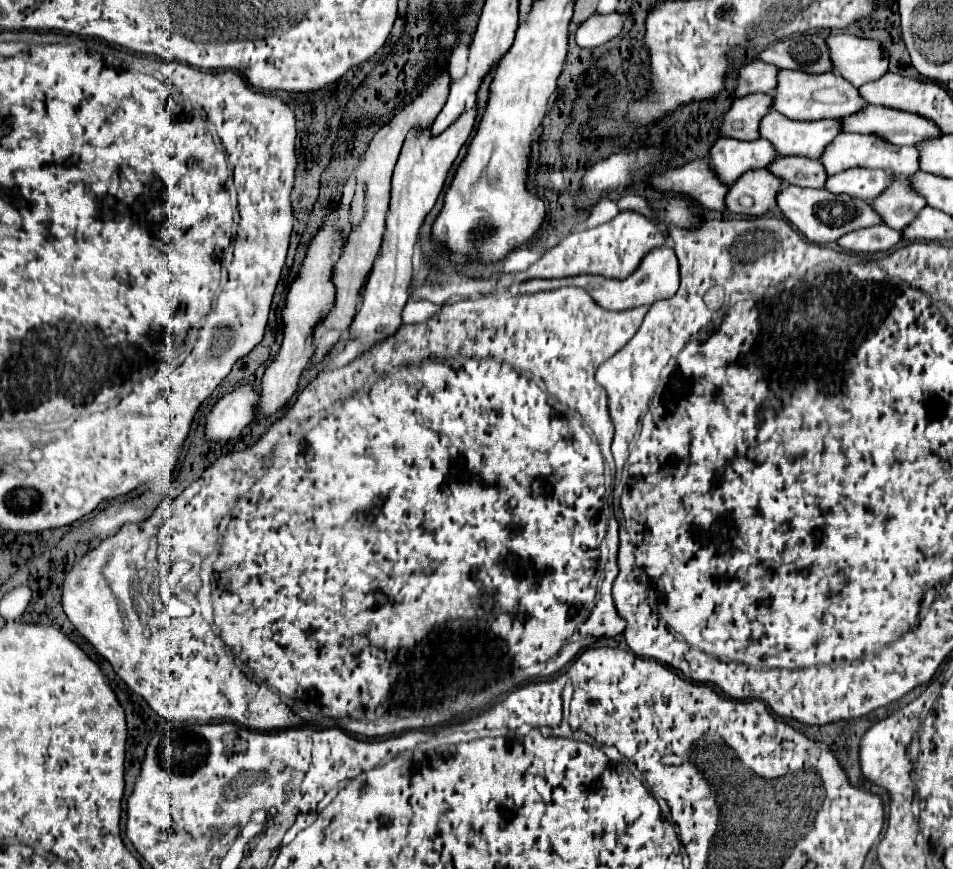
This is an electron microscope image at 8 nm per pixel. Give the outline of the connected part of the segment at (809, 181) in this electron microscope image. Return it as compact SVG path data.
M781 156L769 166L769 170L787 184L801 188L825 188L827 180L821 160L809 160L801 156Z

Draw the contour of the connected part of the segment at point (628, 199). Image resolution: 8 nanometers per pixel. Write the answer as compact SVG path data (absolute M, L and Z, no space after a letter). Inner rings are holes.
M627 194L627 196L619 198L617 204L619 204L621 210L635 210L635 212L645 214L645 216L649 216L651 220L655 220L655 214L653 214L653 210L649 208L649 204L645 202L645 198L641 198L641 196L637 196L637 194Z

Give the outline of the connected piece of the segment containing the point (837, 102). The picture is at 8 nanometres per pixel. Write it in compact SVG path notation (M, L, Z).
M781 70L779 86L773 92L773 108L791 120L821 120L821 118L845 118L857 114L867 102L859 96L857 88L849 84L841 74L807 74L799 70Z

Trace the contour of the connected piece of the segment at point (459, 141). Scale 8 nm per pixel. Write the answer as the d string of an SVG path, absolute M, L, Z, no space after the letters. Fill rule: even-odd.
M477 104L465 110L463 116L459 116L445 132L433 136L429 128L421 128L421 132L413 132L413 136L405 140L405 148L401 150L401 156L393 172L391 208L389 208L391 214L387 216L381 254L379 260L373 264L373 270L365 284L361 308L357 310L351 324L351 338L359 338L363 342L363 350L369 350L375 342L391 336L401 326L401 312L405 302L409 300L409 284L413 274L411 256L413 256L413 246L417 242L417 232L427 212L435 206L435 200L443 190L447 172L475 126L475 118L477 118ZM379 326L383 326L381 334L377 334Z

